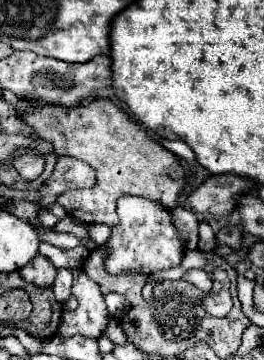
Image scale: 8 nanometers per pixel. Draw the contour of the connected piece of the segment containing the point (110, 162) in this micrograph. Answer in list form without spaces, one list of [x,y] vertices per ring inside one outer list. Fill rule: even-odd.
[[[88,99],[86,101],[86,105],[82,103],[82,105],[78,105],[78,107],[72,107],[72,109],[66,109],[66,107],[57,106],[57,105],[36,105],[36,103],[30,103],[30,101],[26,101],[28,105],[30,105],[30,111],[24,111],[24,113],[20,113],[20,117],[24,117],[24,123],[28,123],[32,129],[34,129],[34,133],[38,133],[38,135],[42,135],[42,139],[46,139],[46,141],[50,141],[52,145],[54,145],[54,153],[56,155],[70,155],[70,157],[78,157],[78,159],[82,159],[82,161],[86,161],[94,171],[96,171],[96,185],[94,187],[90,187],[90,189],[72,189],[72,191],[66,191],[66,193],[62,193],[62,195],[58,195],[56,197],[56,201],[66,209],[66,213],[70,215],[70,217],[74,217],[76,221],[86,221],[86,223],[104,223],[104,225],[116,225],[118,223],[118,215],[116,215],[116,199],[120,197],[120,195],[142,195],[142,197],[146,197],[146,199],[152,199],[152,201],[158,201],[158,203],[162,203],[166,209],[174,209],[176,207],[176,203],[178,203],[178,195],[180,195],[180,191],[182,191],[182,187],[184,187],[184,175],[186,175],[186,171],[180,167],[180,163],[176,161],[176,157],[168,151],[168,149],[164,149],[158,141],[154,141],[154,139],[148,139],[148,135],[146,135],[146,131],[138,125],[138,123],[134,123],[120,107],[116,107],[112,101],[108,101],[108,99]]]

